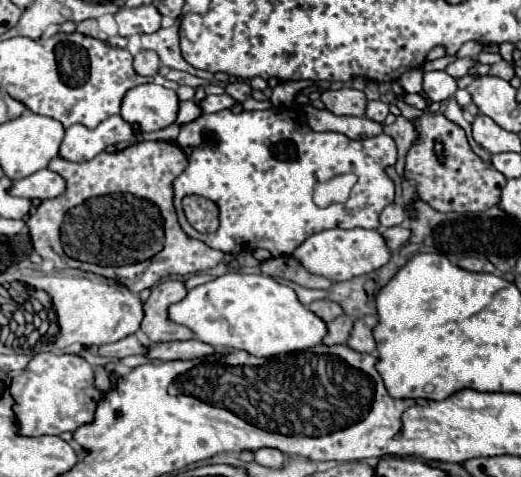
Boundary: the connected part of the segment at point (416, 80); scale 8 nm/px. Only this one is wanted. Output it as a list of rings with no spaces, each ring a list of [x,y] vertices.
[[[410,70],[406,74],[400,76],[398,84],[404,88],[406,94],[412,94],[412,92],[422,92],[422,70]]]

